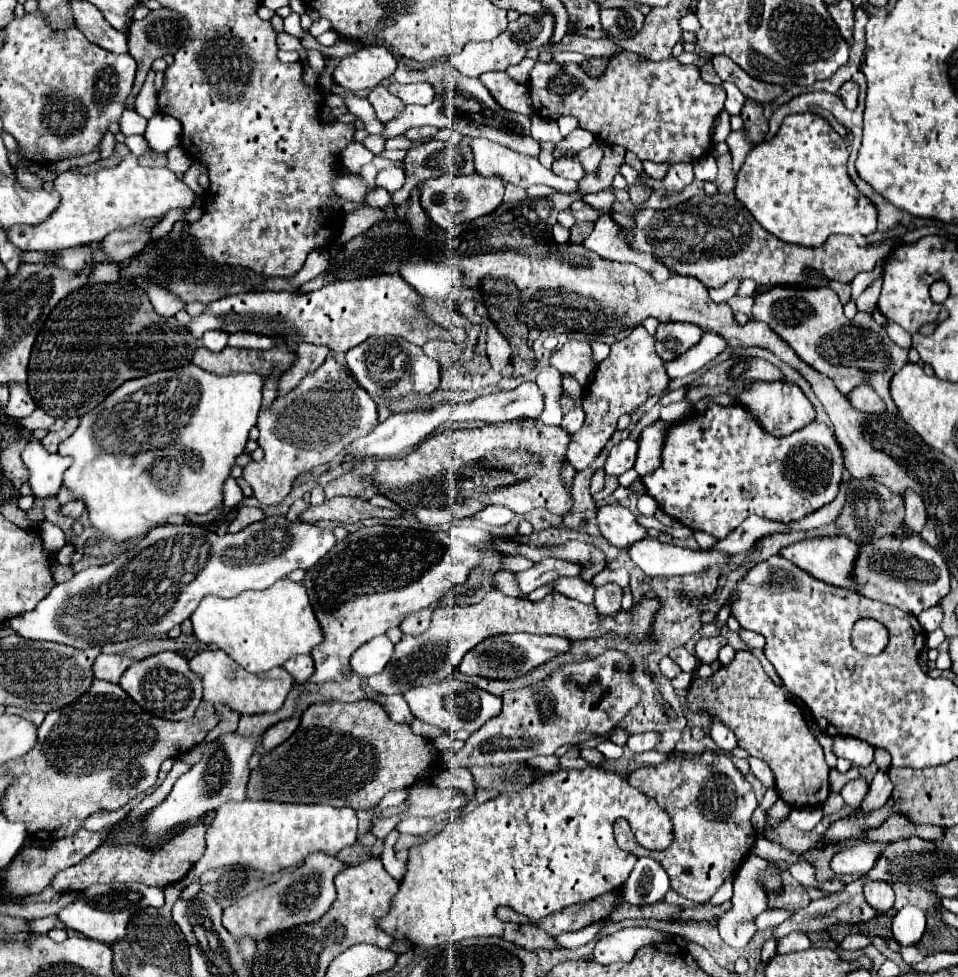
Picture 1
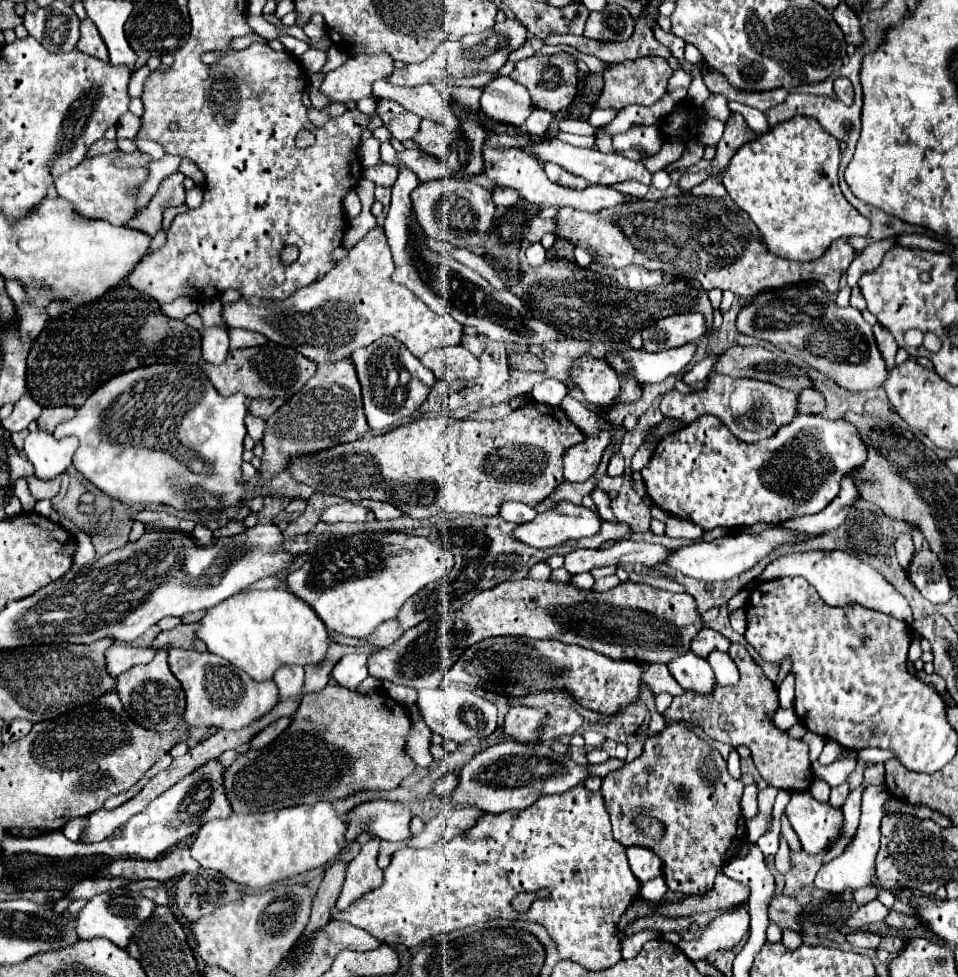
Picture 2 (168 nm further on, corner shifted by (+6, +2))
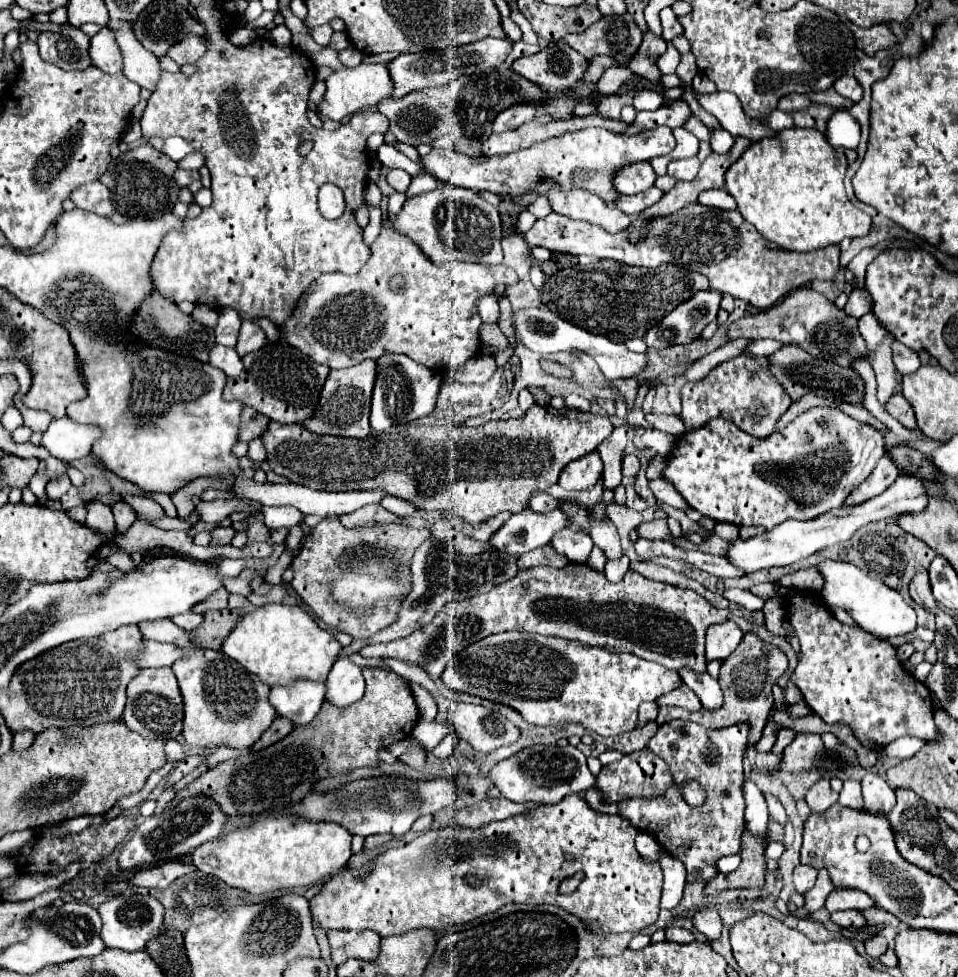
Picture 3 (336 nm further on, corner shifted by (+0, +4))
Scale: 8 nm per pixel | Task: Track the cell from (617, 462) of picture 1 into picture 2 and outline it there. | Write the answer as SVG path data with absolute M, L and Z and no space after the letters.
M616 452L616 454L610 458L608 474L610 474L610 476L620 476L620 474L624 474L624 456L622 456L622 452Z

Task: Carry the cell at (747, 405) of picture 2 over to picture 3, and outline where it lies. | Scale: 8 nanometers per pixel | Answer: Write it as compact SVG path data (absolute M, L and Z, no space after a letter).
M740 354L712 368L704 380L684 384L680 418L686 430L700 428L714 418L726 418L740 426L744 432L756 438L766 438L774 432L776 422L790 408L790 404L792 400L788 398L786 390L776 382L766 358Z

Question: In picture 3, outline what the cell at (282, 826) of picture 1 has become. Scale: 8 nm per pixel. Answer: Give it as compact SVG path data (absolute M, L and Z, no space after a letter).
M278 816L262 818L244 830L236 830L224 836L222 842L212 840L198 846L192 860L200 872L218 876L230 888L260 896L276 890L322 884L328 876L346 866L348 858L352 856L350 842L352 834L348 834L348 830L344 830L340 824Z

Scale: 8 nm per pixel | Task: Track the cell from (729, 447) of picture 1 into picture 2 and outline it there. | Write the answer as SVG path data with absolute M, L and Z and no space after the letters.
M800 414L796 416L790 424L782 426L776 436L770 436L766 440L760 440L760 442L742 442L738 440L716 416L700 416L698 420L694 420L694 424L688 424L684 426L682 430L662 438L658 442L658 446L654 448L654 454L650 458L650 462L642 468L642 478L644 478L644 484L646 484L646 490L648 490L648 496L652 498L652 502L662 508L666 514L670 516L676 516L676 518L682 518L682 520L690 520L694 524L698 524L702 530L712 530L712 528L740 528L740 526L752 526L756 522L784 522L784 520L790 520L790 518L798 518L798 516L808 516L808 514L816 514L820 510L824 510L838 494L840 490L840 480L844 474L850 474L854 468L858 468L862 462L866 460L866 446L864 442L860 440L858 432L846 424L844 420L824 420L820 416L812 416L812 414Z

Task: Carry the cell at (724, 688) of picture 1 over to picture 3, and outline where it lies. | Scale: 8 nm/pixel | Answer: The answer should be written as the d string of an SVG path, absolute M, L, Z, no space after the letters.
M746 632L742 636L738 648L728 658L722 660L718 682L724 692L724 706L720 710L712 710L712 712L704 710L704 708L700 712L688 712L688 710L680 710L680 708L660 706L656 722L664 724L666 720L674 720L674 718L690 718L692 722L696 722L704 728L726 728L730 724L752 722L752 738L748 738L748 740L750 740L750 744L756 744L762 738L766 718L772 710L772 702L774 702L772 686L786 672L786 668L788 668L788 660L780 648L776 648L770 642L762 642L754 632Z

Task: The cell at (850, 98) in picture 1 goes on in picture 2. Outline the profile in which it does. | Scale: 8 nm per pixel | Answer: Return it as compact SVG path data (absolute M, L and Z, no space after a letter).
M836 78L836 80L834 80L834 92L836 92L836 98L842 100L846 106L852 104L852 100L854 100L854 90L852 90L850 80L846 80L846 78Z

